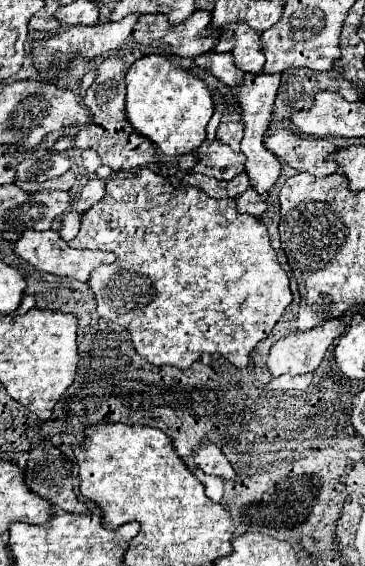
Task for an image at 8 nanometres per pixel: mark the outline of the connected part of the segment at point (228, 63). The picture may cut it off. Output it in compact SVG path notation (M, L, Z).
M206 52L202 56L198 56L194 60L194 68L206 70L212 76L216 76L222 84L226 86L236 86L242 84L242 76L240 70L236 70L236 66L232 64L232 54L216 54L216 52Z

